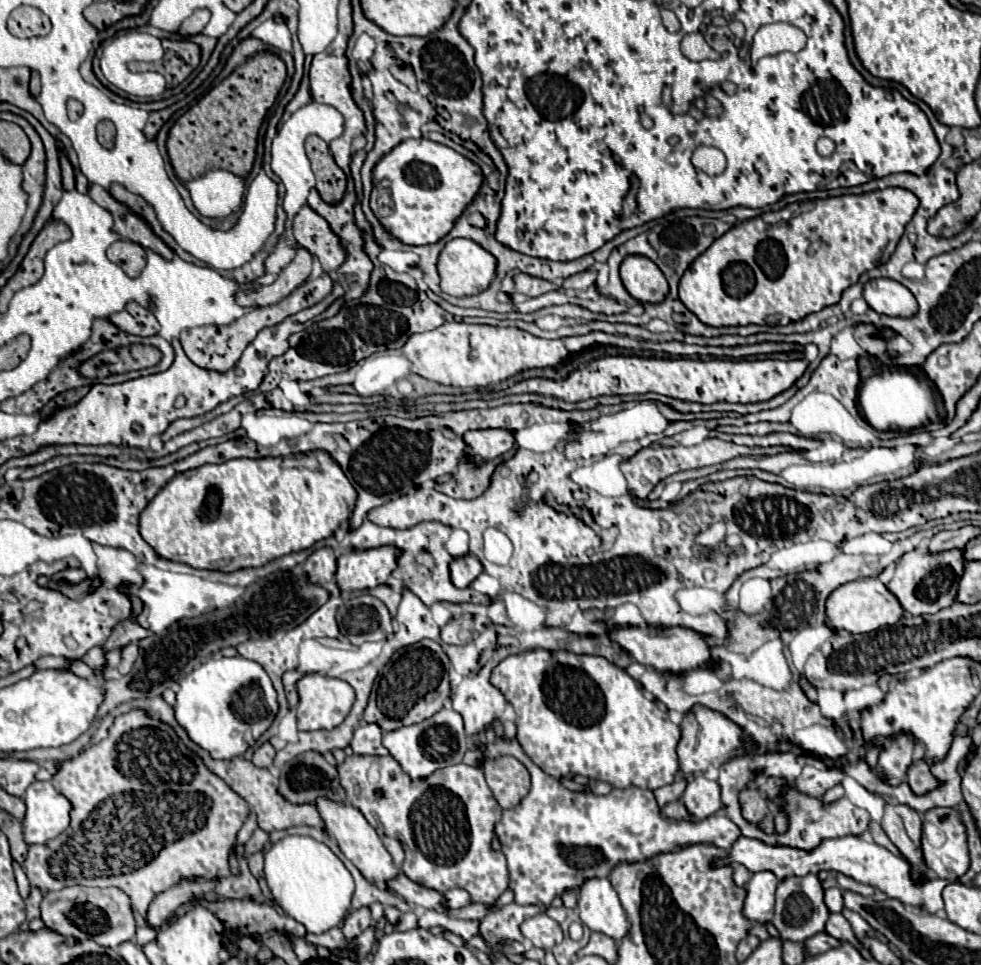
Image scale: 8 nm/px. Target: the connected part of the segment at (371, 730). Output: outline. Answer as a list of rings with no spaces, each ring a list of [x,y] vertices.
[[[360,720],[354,728],[354,736],[350,742],[356,754],[372,754],[372,756],[386,756],[388,750],[382,746],[382,728],[378,724],[370,724]]]

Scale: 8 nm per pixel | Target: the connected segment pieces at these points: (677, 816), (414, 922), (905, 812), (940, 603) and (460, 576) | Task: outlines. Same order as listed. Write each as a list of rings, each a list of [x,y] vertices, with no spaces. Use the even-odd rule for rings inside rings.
[[[670,802],[662,808],[662,816],[670,818],[670,820],[696,820],[682,802]]]
[[[404,912],[396,924],[396,930],[412,930],[418,926],[418,916],[414,912]]]
[[[886,802],[882,828],[888,834],[888,838],[898,846],[902,856],[912,864],[914,874],[916,876],[924,874],[926,868],[922,866],[922,858],[918,858],[918,842],[920,842],[920,832],[922,832],[920,814],[906,804]]]
[[[914,548],[906,552],[890,580],[890,592],[902,602],[902,608],[914,616],[918,614],[936,614],[942,608],[948,608],[956,602],[958,582],[964,574],[964,550],[952,548],[944,552],[930,552],[928,548]],[[950,592],[950,594],[948,594]]]
[[[472,554],[454,558],[454,560],[450,562],[452,582],[454,582],[454,586],[458,586],[458,588],[466,588],[482,570],[484,570],[484,568],[482,568],[480,560],[478,560],[476,556],[472,556]]]

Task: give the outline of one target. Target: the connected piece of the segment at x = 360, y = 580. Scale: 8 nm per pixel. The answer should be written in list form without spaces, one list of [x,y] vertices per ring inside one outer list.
[[[380,546],[380,548],[340,554],[338,572],[336,572],[340,590],[342,592],[366,590],[384,584],[392,574],[392,570],[396,568],[398,558],[400,550],[396,546]]]

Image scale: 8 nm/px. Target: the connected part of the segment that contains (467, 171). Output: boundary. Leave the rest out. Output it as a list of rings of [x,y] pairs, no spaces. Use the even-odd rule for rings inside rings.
[[[408,138],[402,140],[398,146],[394,146],[386,156],[382,156],[376,162],[372,170],[372,184],[374,188],[370,196],[370,208],[384,226],[384,230],[404,244],[424,246],[438,242],[452,230],[458,214],[462,214],[464,208],[472,202],[474,194],[478,194],[482,184],[482,172],[474,162],[470,162],[468,158],[464,158],[462,154],[454,152],[444,144],[432,142],[428,138],[418,138],[418,140]]]

